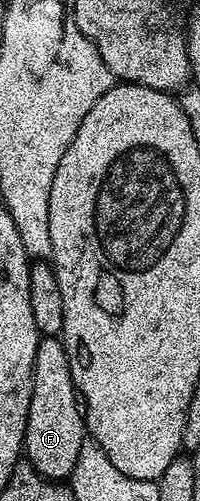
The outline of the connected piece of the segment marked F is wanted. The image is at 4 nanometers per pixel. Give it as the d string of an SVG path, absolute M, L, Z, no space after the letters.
M56 337L41 338L38 349L34 353L32 396L30 397L30 413L26 421L23 454L27 462L32 464L32 470L38 472L43 479L64 481L74 473L74 465L78 465L78 453L82 453L85 438L84 413L78 406L76 386L70 377L70 361L66 357L63 342Z

